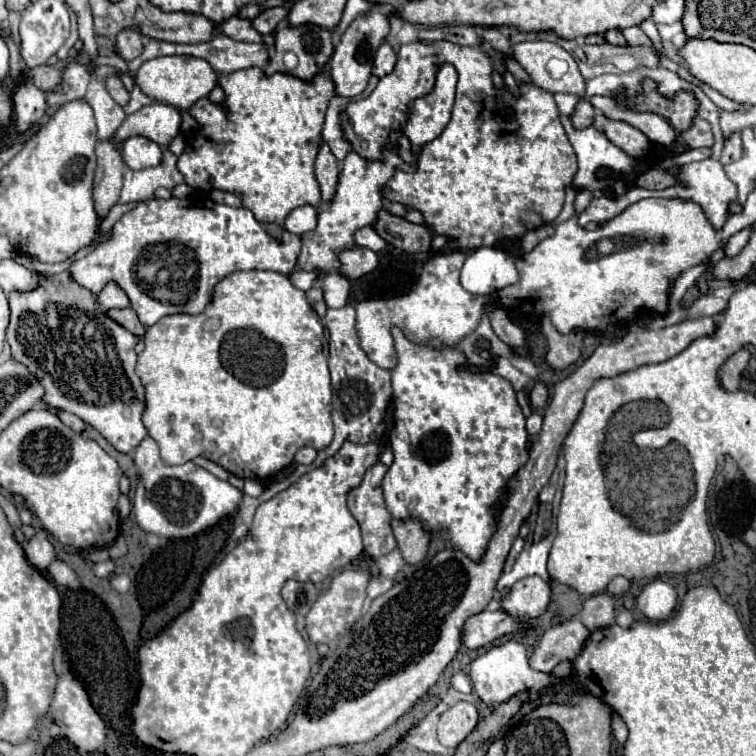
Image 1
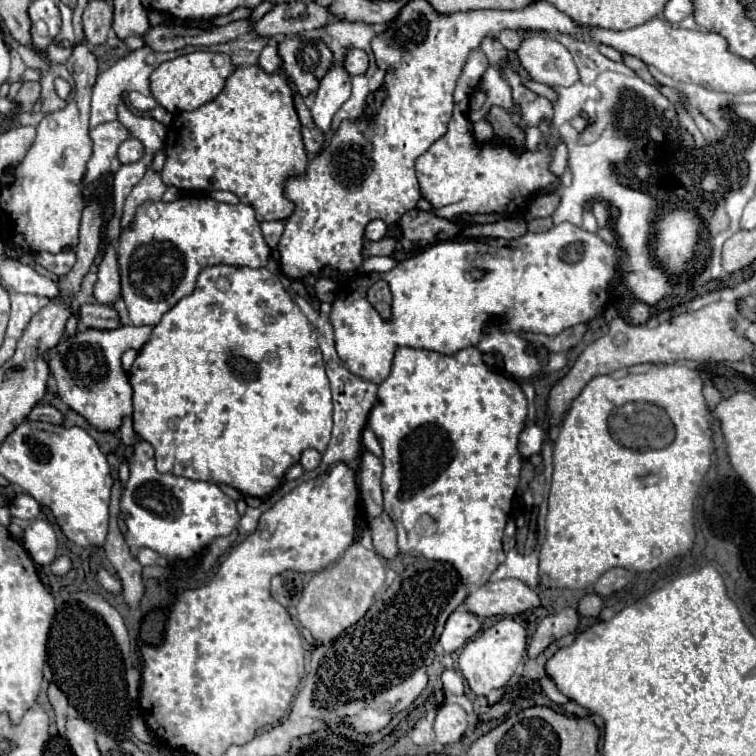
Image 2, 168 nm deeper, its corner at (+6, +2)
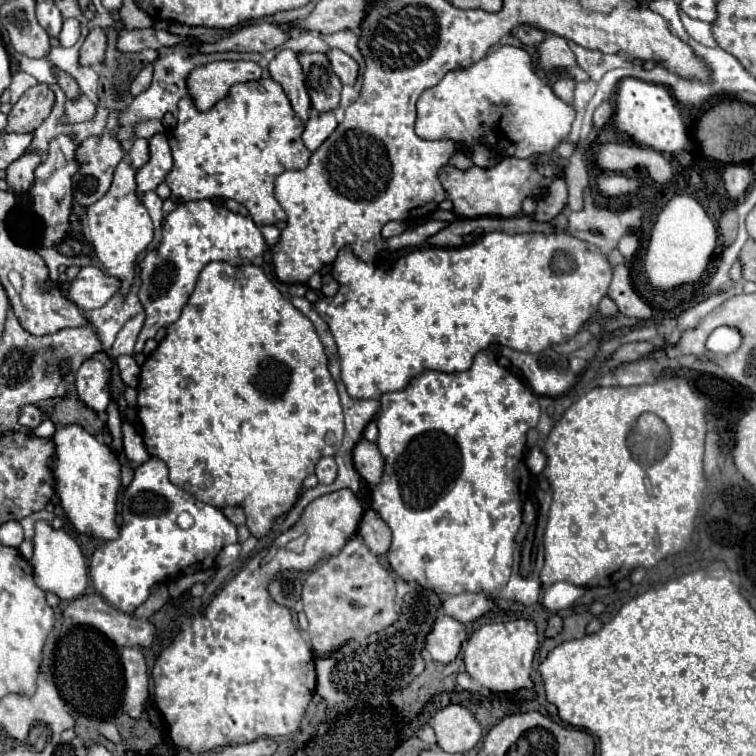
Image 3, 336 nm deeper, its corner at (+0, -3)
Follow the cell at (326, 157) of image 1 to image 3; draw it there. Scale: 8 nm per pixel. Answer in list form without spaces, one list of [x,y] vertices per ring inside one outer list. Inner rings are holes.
[[[280,50],[274,56],[274,60],[268,64],[268,70],[270,70],[272,80],[276,80],[284,88],[286,96],[292,102],[296,116],[306,124],[310,118],[312,104],[310,104],[310,96],[306,92],[304,74],[302,74],[302,68],[298,62],[298,54],[292,50]]]

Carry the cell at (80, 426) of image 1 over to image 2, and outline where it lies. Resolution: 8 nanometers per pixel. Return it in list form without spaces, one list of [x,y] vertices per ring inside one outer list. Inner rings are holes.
[[[36,405],[30,413],[28,413],[28,421],[46,421],[46,423],[62,423],[64,415],[52,407],[52,405]]]

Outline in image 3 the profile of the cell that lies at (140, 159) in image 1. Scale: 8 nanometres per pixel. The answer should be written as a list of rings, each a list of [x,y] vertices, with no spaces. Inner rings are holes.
[[[136,138],[130,152],[128,152],[128,158],[130,158],[130,164],[134,168],[140,168],[148,162],[150,158],[150,152],[148,152],[148,140],[146,138]]]

